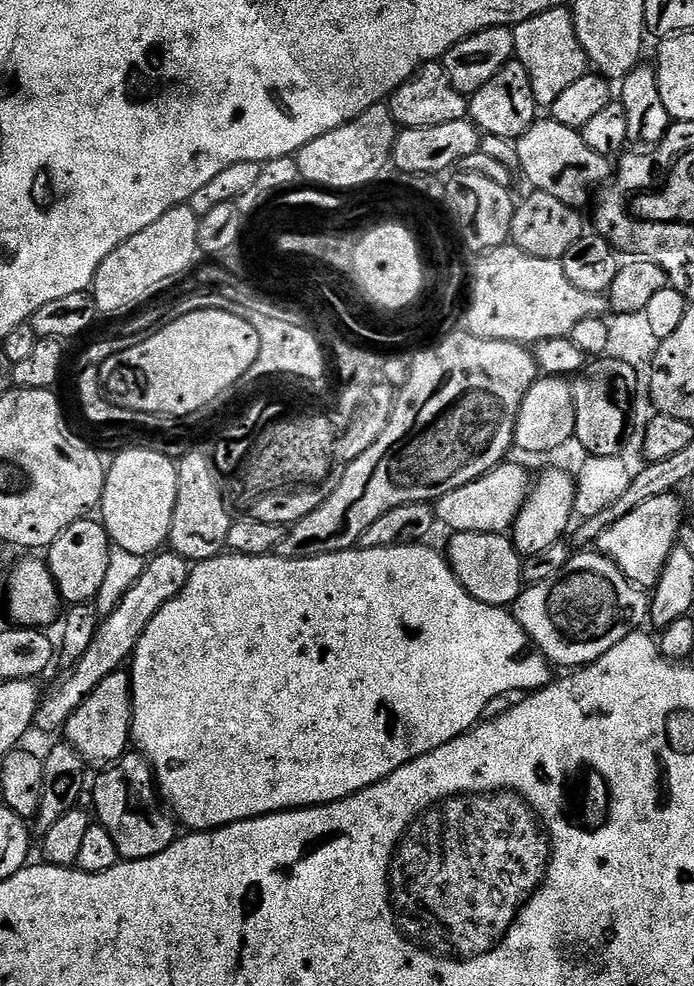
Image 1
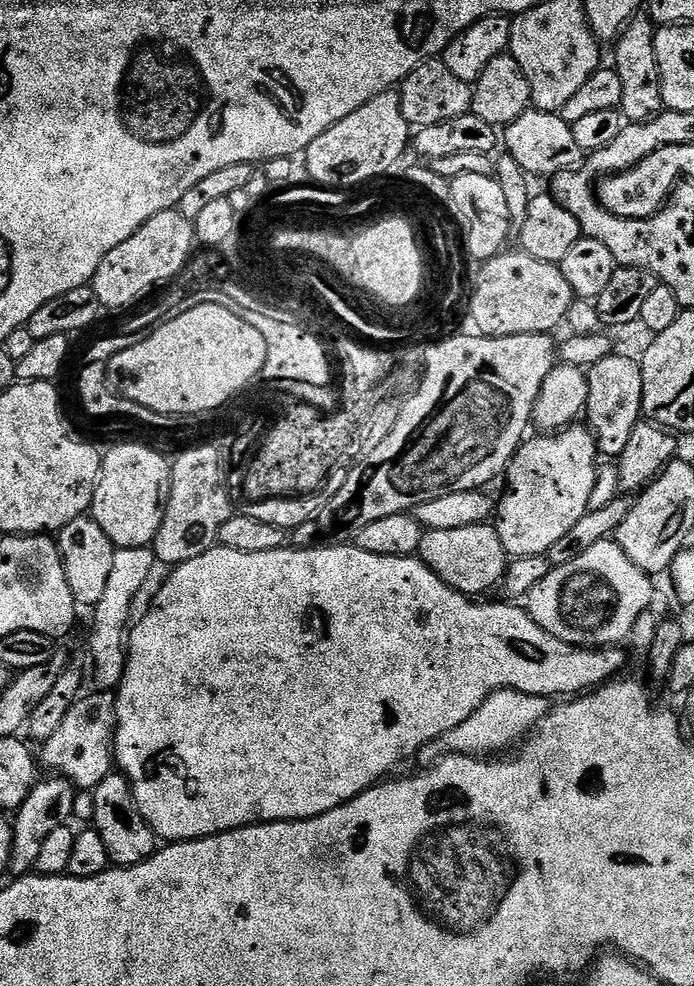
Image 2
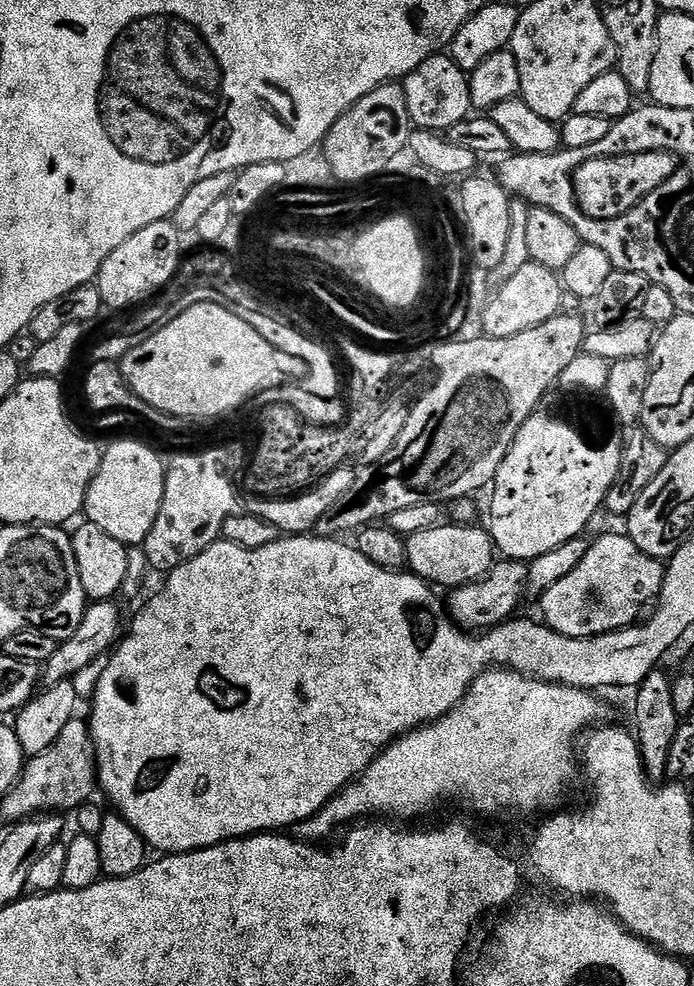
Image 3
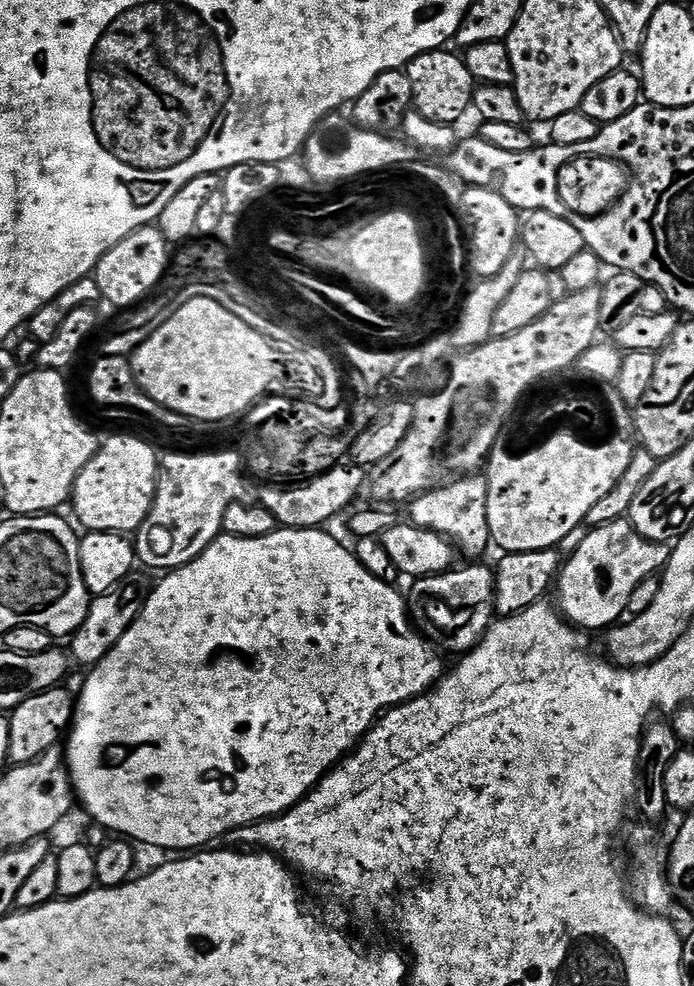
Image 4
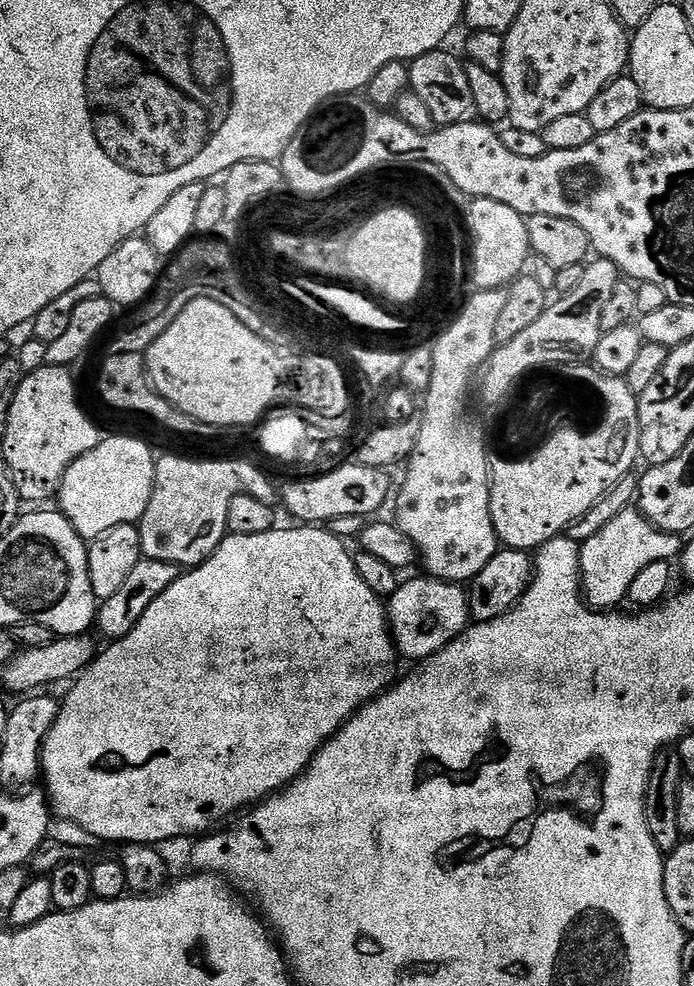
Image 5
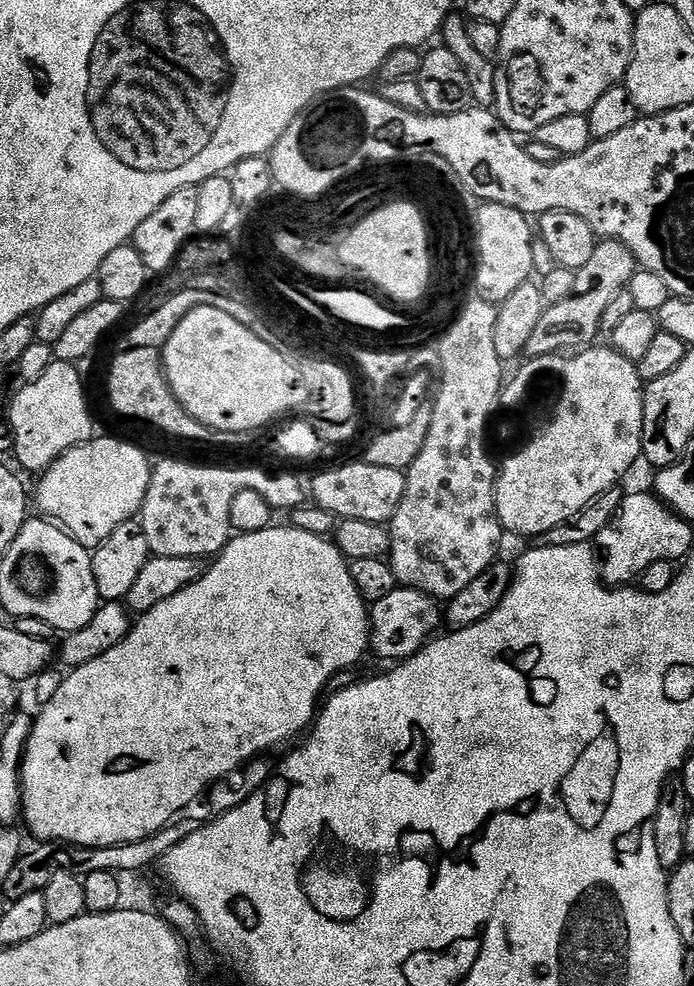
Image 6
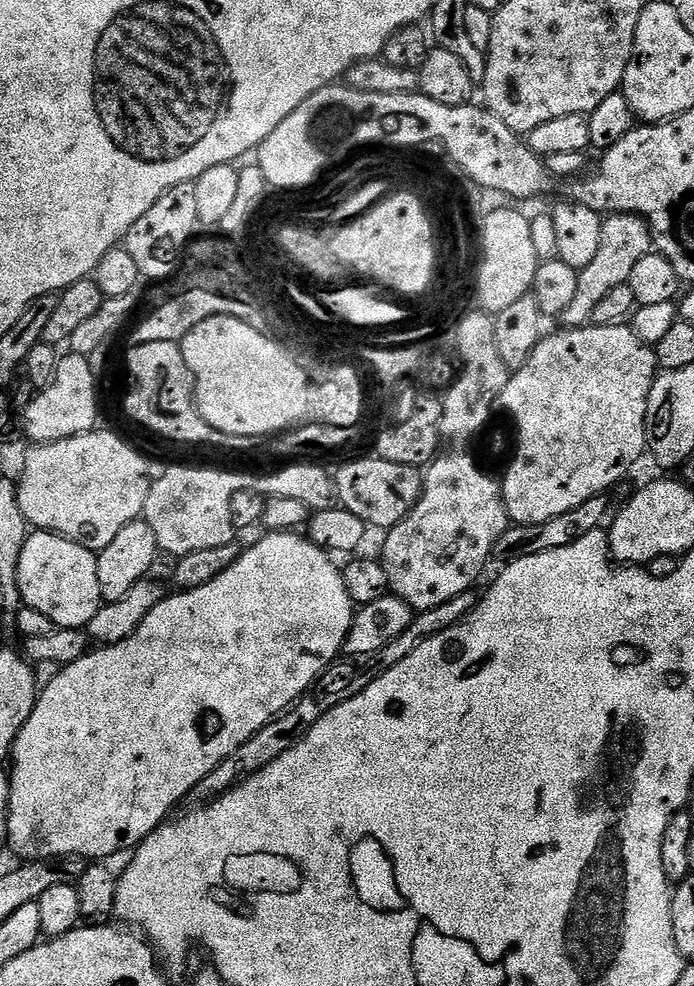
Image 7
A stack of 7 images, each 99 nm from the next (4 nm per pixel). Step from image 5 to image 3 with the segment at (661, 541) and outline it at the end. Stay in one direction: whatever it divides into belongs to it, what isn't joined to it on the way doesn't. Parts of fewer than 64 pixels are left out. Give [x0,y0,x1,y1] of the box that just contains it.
[539,534,665,640]

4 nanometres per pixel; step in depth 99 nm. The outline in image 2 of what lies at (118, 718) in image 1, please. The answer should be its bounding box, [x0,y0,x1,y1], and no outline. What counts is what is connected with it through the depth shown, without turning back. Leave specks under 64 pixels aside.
[38,691,116,790]

